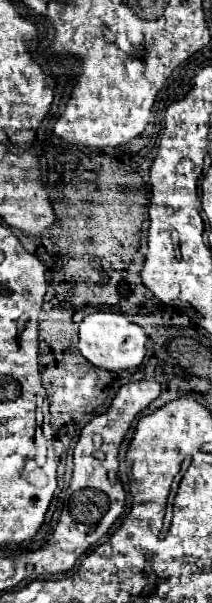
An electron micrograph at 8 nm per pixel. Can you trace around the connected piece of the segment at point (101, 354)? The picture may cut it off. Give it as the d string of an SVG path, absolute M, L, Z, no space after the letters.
M94 311L84 317L80 323L80 341L78 351L96 367L118 371L118 369L134 369L142 363L146 353L146 333L140 325L130 323L120 313L110 311Z

